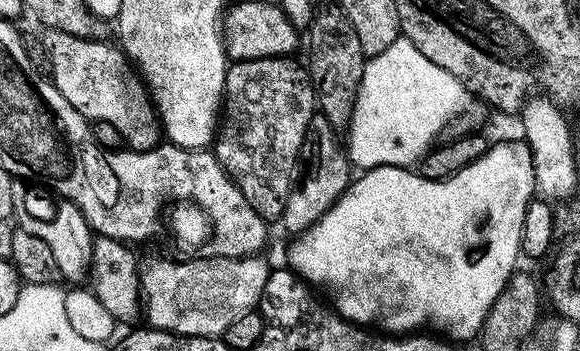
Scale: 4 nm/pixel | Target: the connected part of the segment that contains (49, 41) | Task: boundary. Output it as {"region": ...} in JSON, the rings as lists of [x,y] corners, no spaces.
{"region":[[[51,28],[46,29],[43,34],[43,44],[47,47],[47,60],[51,63],[49,79],[65,98],[65,102],[69,102],[69,106],[73,106],[82,116],[86,116],[88,121],[100,120],[117,126],[117,130],[123,135],[123,143],[128,149],[136,152],[158,149],[159,136],[161,140],[161,121],[157,109],[144,81],[133,71],[126,55],[114,43],[111,45],[107,40],[87,40]]]}

